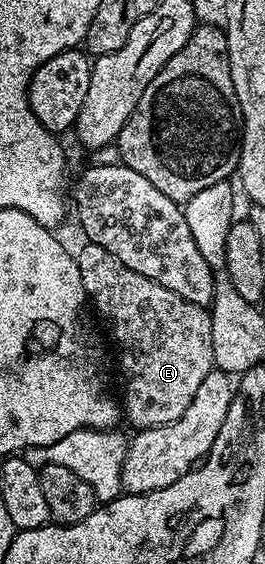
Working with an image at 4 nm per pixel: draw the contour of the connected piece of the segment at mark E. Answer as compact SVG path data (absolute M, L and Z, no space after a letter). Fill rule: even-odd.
M90 242L83 244L80 255L75 256L74 266L80 271L80 286L83 294L92 298L94 306L100 310L102 318L108 322L108 327L112 330L112 339L116 342L116 347L120 350L120 371L124 374L124 399L122 395L122 415L125 420L129 419L133 423L133 428L143 429L145 427L157 427L158 425L166 425L170 421L178 421L178 417L182 417L182 413L186 413L186 405L190 405L190 401L194 401L194 393L198 393L198 385L202 385L202 381L206 378L206 373L214 370L214 345L210 345L210 314L203 306L192 304L186 301L178 293L171 292L158 282L150 280L148 277L136 273L132 269L128 269L126 265L118 261L104 248Z

